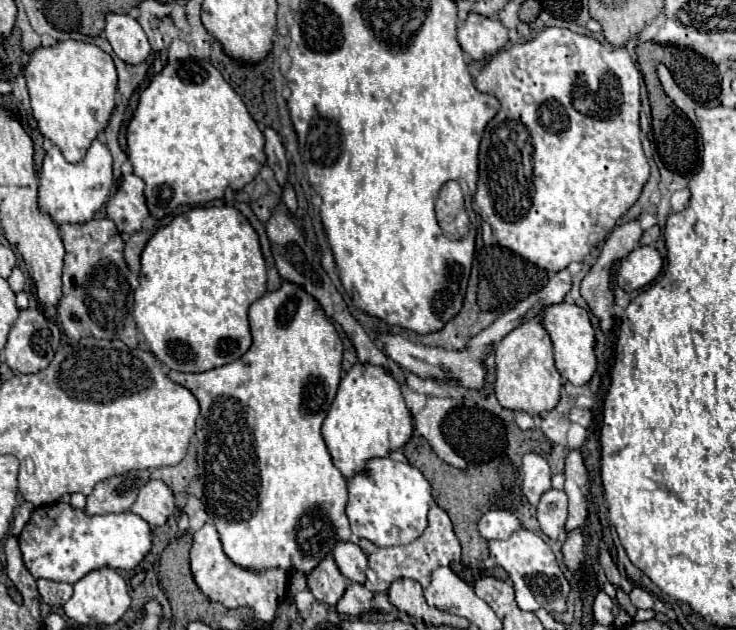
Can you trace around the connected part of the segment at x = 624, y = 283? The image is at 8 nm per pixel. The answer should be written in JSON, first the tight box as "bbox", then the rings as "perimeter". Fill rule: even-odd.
{"bbox":[617,246,663,292],"perimeter":[[[637,246],[631,250],[619,266],[617,272],[617,286],[625,292],[639,290],[651,284],[663,268],[663,258],[653,246]]]}

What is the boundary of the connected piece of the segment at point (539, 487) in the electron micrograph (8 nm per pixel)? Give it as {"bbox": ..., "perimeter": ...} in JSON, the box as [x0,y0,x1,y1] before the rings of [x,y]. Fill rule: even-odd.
{"bbox":[521,452,551,506],"perimeter":[[[527,452],[523,456],[521,468],[523,468],[523,494],[533,506],[537,506],[541,492],[545,492],[545,488],[551,488],[549,464],[541,454]]]}

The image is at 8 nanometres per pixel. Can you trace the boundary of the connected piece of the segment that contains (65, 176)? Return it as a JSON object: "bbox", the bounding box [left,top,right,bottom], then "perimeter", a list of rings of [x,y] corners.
{"bbox":[37,140,114,226],"perimeter":[[[99,140],[91,144],[85,158],[79,164],[67,164],[57,146],[49,146],[39,172],[37,206],[39,212],[47,214],[57,226],[61,224],[87,224],[101,206],[109,200],[114,188],[113,160],[107,146]]]}

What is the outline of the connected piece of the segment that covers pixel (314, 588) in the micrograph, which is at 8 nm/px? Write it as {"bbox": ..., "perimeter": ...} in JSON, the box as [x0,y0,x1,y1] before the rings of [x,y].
{"bbox":[307,556,349,606],"perimeter":[[[327,556],[307,578],[307,586],[311,594],[329,606],[335,606],[343,596],[349,580],[339,572],[333,556]]]}

